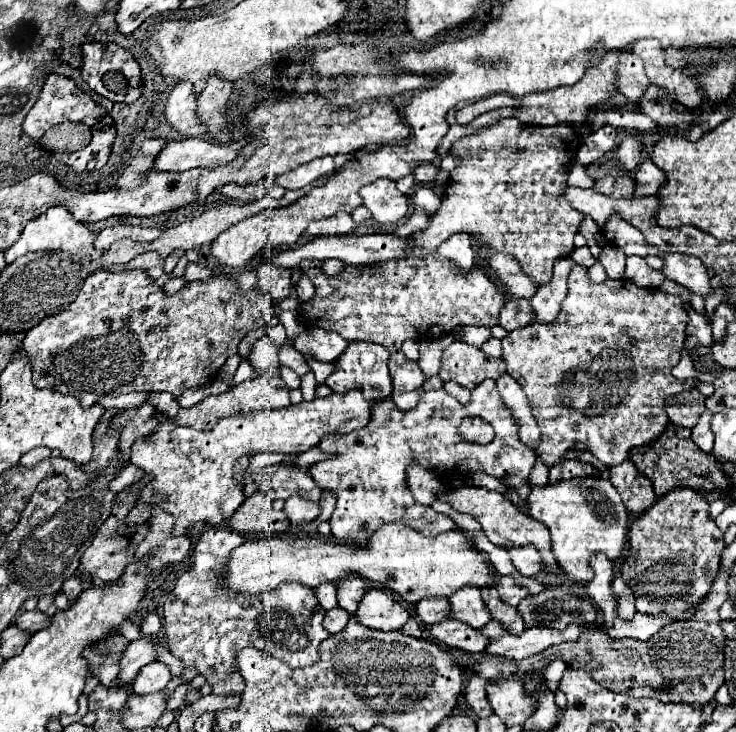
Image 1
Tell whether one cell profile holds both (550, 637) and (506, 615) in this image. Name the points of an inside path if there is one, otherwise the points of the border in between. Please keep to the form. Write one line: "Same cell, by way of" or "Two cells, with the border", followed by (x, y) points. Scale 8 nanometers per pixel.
Two cells, with the border (492, 620), (498, 621), (503, 626), (503, 629), (508, 630), (508, 632), (512, 634), (521, 634), (523, 633), (523, 631), (525, 631), (526, 628)

